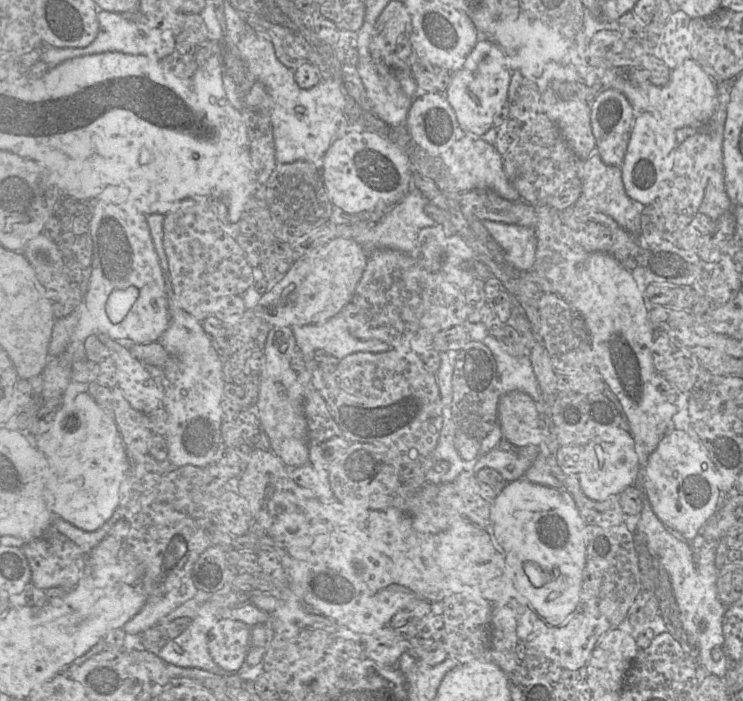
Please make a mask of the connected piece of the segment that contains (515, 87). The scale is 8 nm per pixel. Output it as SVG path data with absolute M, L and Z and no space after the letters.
M518 70L512 72L510 84L508 88L508 97L506 104L509 108L510 119L515 119L521 123L525 123L535 114L541 111L540 98L541 94L548 88L549 85L543 91L538 90L538 86L534 80L530 80L522 75Z

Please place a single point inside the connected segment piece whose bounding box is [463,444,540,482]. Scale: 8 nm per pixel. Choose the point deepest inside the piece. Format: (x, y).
(512, 464)

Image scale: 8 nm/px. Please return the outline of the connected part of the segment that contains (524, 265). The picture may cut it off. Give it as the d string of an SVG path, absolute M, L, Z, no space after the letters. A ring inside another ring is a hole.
M491 220L482 223L517 269L528 271L533 267L537 242L533 228Z

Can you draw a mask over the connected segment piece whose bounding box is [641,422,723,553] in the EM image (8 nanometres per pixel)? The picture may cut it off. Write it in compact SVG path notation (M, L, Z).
M691 422L688 431L675 429L663 436L641 468L641 487L658 519L669 530L692 545L695 553L699 541L706 541L700 536L700 531L719 509L723 493L720 489L719 471L692 429Z

